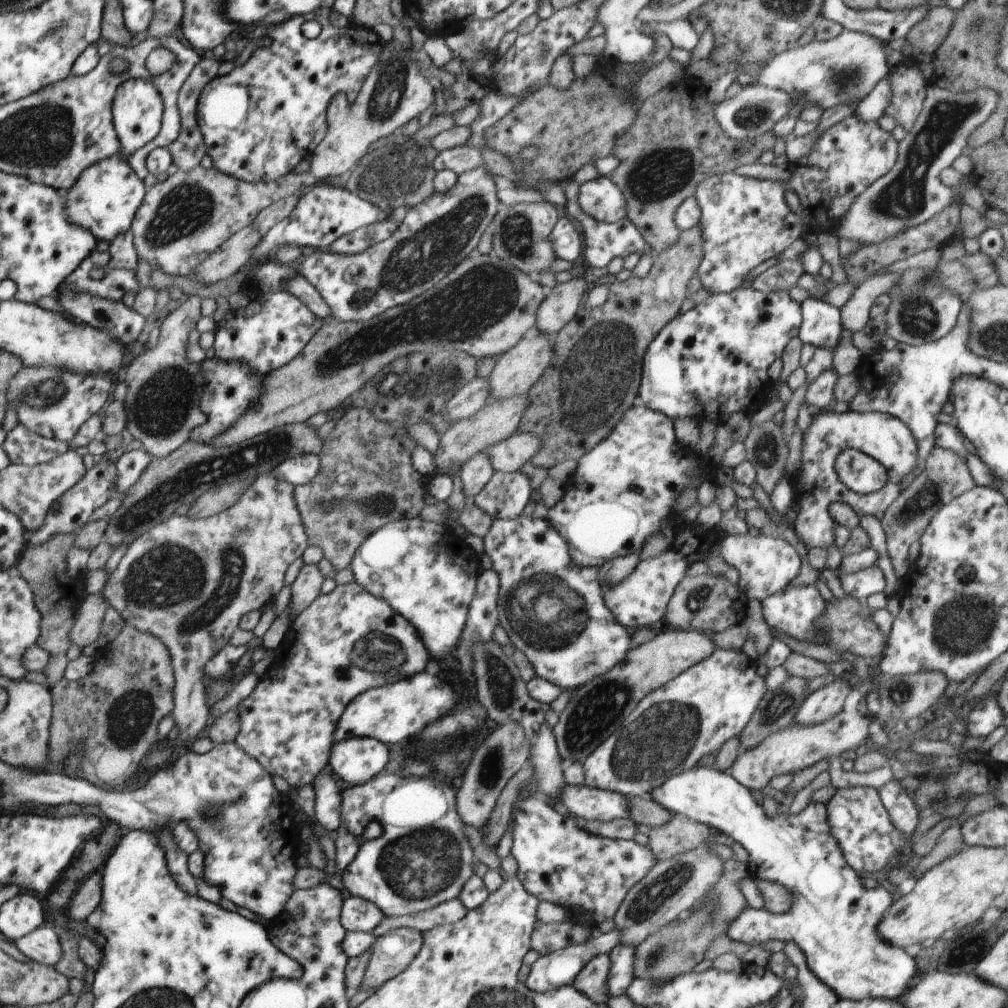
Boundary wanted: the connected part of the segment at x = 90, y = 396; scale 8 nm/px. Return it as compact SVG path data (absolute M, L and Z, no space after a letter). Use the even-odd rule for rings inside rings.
M20 368L15 373L11 373L12 380L8 384L8 407L16 410L18 422L24 424L28 430L35 431L36 434L48 437L49 439L58 439L62 442L71 442L79 429L85 424L86 418L91 418L98 408L102 408L110 396L112 390L112 380L108 376L78 376L74 372L62 370L62 368Z

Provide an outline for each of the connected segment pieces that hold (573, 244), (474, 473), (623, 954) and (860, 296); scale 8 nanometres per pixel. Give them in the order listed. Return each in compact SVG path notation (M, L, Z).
M561 213L550 236L552 248L557 258L573 262L582 254L582 235L580 228L566 214Z
M484 451L467 460L460 470L464 496L474 498L486 486L494 472L488 462L488 454Z
M632 944L616 946L609 952L610 974L608 974L608 994L616 997L625 994L634 979L634 956L636 948Z
M884 272L884 274L870 276L859 284L852 294L852 298L840 308L844 328L850 333L868 329L870 306L880 294L889 294L898 282L902 272Z

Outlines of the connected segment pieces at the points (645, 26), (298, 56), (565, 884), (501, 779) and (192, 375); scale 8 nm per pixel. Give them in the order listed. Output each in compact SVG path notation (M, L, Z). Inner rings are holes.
M674 20L671 22L645 22L639 27L642 34L653 38L657 33L667 35L674 47L685 48L692 52L698 44L698 33L688 20Z
M320 7L308 14L291 16L282 24L253 27L250 36L254 40L270 38L270 44L258 46L246 63L226 75L217 76L208 84L208 94L204 94L204 102L200 102L200 118L204 118L203 137L208 138L214 170L244 182L278 180L290 173L303 158L311 156L328 134L326 110L330 100L344 92L348 103L354 104L366 77L384 55L383 42L371 29L352 25L343 28L334 26L332 16L331 8ZM307 20L316 20L321 25L318 37L304 37L300 26Z
M524 784L514 803L512 820L513 846L511 854L518 864L517 877L528 894L539 901L552 902L562 908L570 908L576 914L586 914L593 925L614 918L628 891L640 882L657 863L654 852L648 845L640 845L634 839L610 839L596 836L580 828L572 815L565 816L556 812L546 800L532 794Z
M508 720L504 724L495 724L490 734L487 734L486 740L482 742L482 746L474 752L465 775L456 789L458 794L456 808L462 822L477 829L486 826L502 789L508 784L508 780L524 766L528 760L526 754L529 750L530 744L526 740L524 728L518 722Z
M190 295L177 309L170 312L160 326L156 348L141 347L136 358L126 366L122 379L128 385L126 404L126 428L128 438L140 442L143 449L155 458L166 458L178 450L196 426L206 422L200 410L202 390L206 380L200 363L193 364L186 358L188 334L195 332L201 317L201 298Z

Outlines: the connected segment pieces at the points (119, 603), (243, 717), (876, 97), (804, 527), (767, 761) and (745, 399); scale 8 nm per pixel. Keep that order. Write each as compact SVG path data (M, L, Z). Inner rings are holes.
M269 472L268 476L255 477L252 484L250 484L250 488L242 495L242 498L240 498L234 506L230 506L228 510L223 510L220 514L208 518L195 518L189 514L181 516L174 514L174 516L168 518L166 522L154 526L152 530L148 530L148 532L136 538L131 546L128 546L117 568L110 574L101 594L104 596L107 604L110 604L132 628L159 638L164 643L164 646L167 646L168 650L171 651L172 666L174 666L176 675L175 710L172 717L175 720L175 725L178 726L178 730L180 730L178 740L175 742L177 752L186 749L183 745L186 744L186 742L190 742L190 740L196 741L198 736L200 737L205 734L203 732L204 726L206 726L206 724L208 725L211 721L208 704L206 704L204 666L207 665L207 662L212 656L216 656L220 650L228 644L232 632L238 628L244 616L252 611L258 611L275 601L278 592L284 587L286 570L288 570L292 562L302 557L304 550L306 550L309 545L305 526L302 522L298 506L296 506L295 486L286 482L284 479L278 480L274 474Z
M351 581L344 585L336 585L336 588L330 594L318 595L318 598L286 630L280 644L273 650L273 658L270 666L262 679L259 679L258 684L250 695L245 698L238 706L240 714L240 730L235 738L235 742L244 750L247 751L260 766L264 767L266 772L271 776L280 776L284 778L290 786L303 787L305 784L311 784L312 780L322 772L322 768L329 764L329 756L332 748L332 738L334 738L334 730L338 728L338 720L342 716L342 712L346 710L347 704L350 704L358 694L366 692L371 688L380 688L386 684L394 684L400 680L410 678L416 672L422 672L420 668L426 664L426 660L430 660L430 652L426 650L418 630L404 618L398 614L383 598L372 596L367 590L361 588L356 581Z
M884 75L884 78L874 86L874 90L856 106L854 116L858 116L864 122L876 122L884 115L890 100L892 100L892 84L888 80L888 75Z
M829 407L813 414L811 425L803 436L801 465L798 474L790 479L792 501L799 505L795 533L800 542L810 549L815 546L830 548L834 545L836 520L830 516L830 503L848 504L859 518L873 515L884 518L888 507L902 491L902 480L922 470L924 459L918 454L916 440L906 424L898 417L882 412L837 413ZM856 449L874 458L887 470L888 484L872 493L852 492L840 479L834 468L836 457L843 450Z
M846 704L844 710L820 724L791 724L780 732L766 736L762 744L756 744L756 748L742 750L727 772L748 790L762 790L775 776L794 774L824 758L840 757L842 752L866 744L869 738L869 723L873 720L873 717L868 718L860 710L856 710L856 705Z
M751 287L712 295L671 320L648 345L643 356L638 402L666 414L673 421L694 418L698 422L706 420L717 424L738 410L756 411L771 389L768 368L782 356L786 344L799 336L800 324L800 303L792 300L788 291L763 293Z

